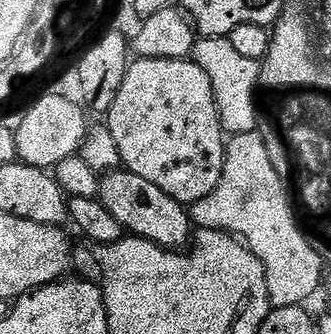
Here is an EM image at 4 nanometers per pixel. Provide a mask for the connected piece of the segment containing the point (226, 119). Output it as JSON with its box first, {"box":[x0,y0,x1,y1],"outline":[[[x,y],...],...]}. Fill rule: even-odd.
{"box":[191,36,262,136],"outline":[[[228,36],[196,40],[191,58],[205,70],[212,82],[224,134],[234,136],[258,130],[257,94],[262,75],[262,62],[251,61],[234,48]]]}

